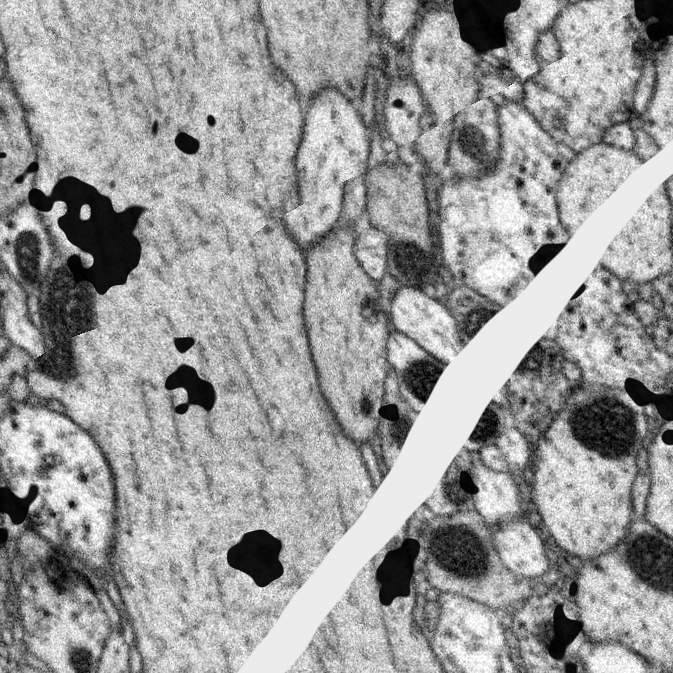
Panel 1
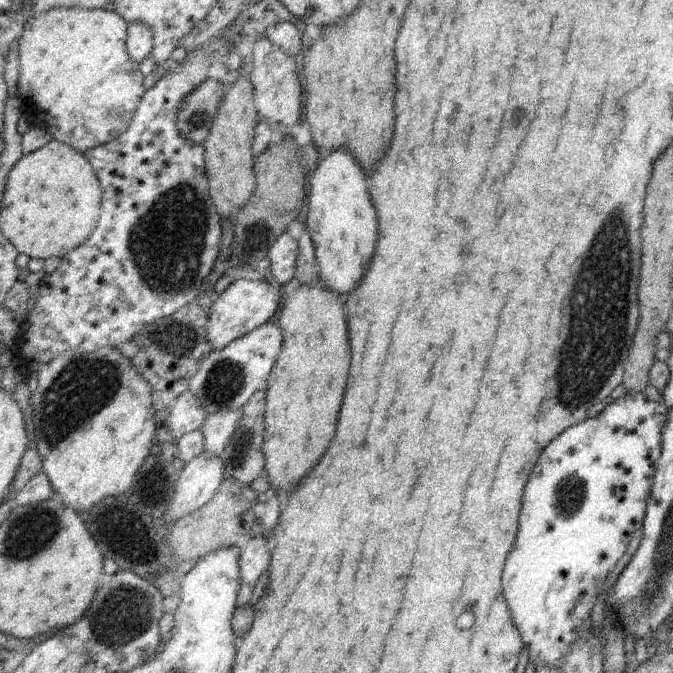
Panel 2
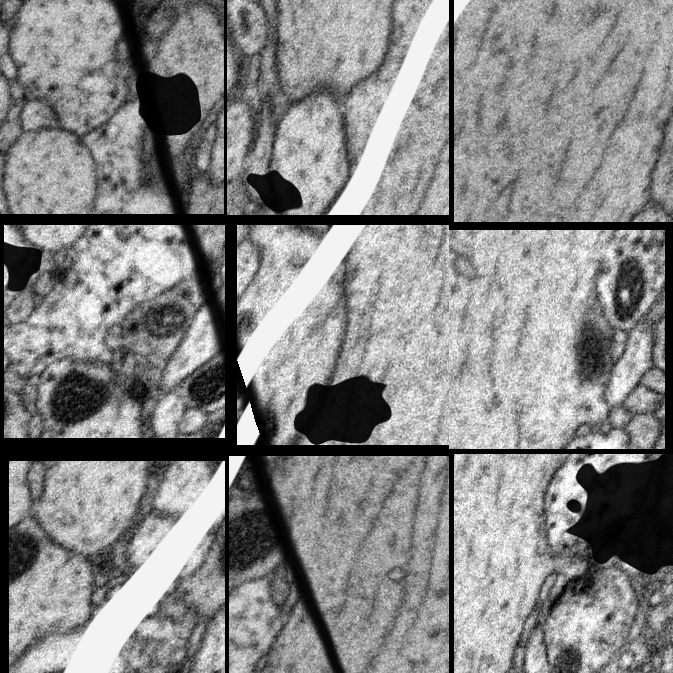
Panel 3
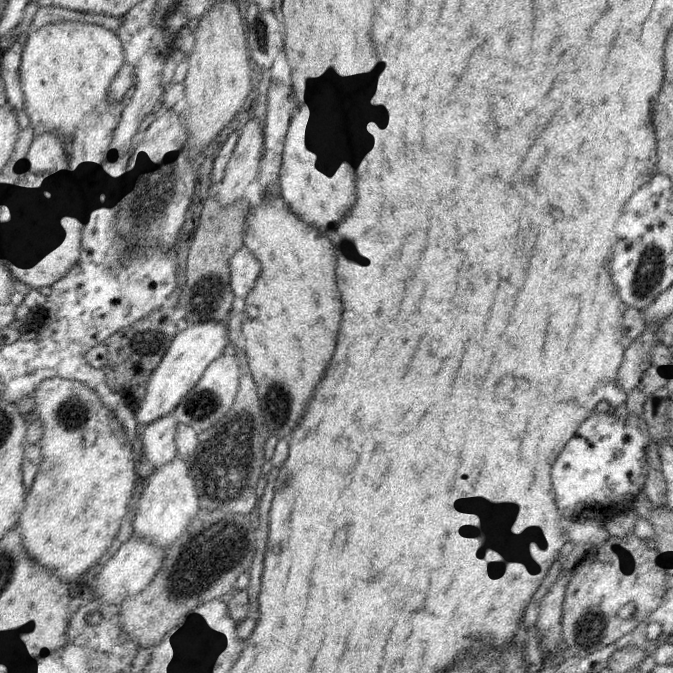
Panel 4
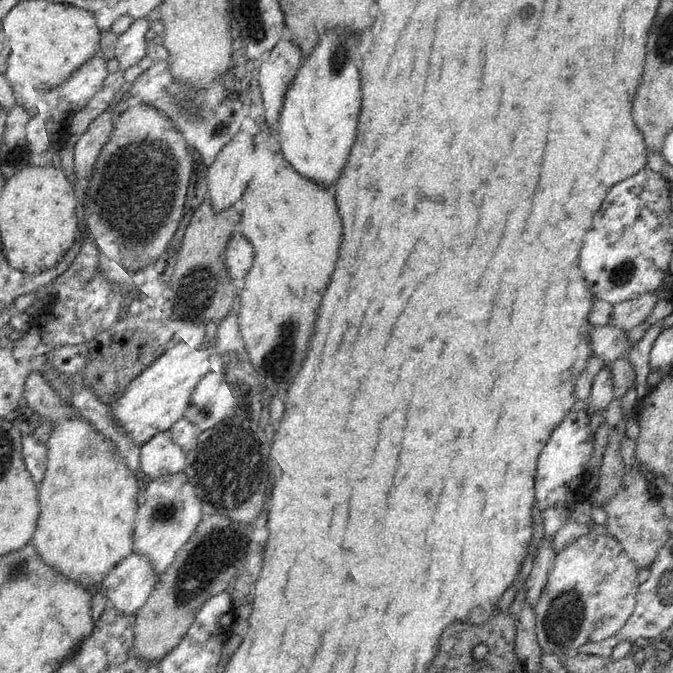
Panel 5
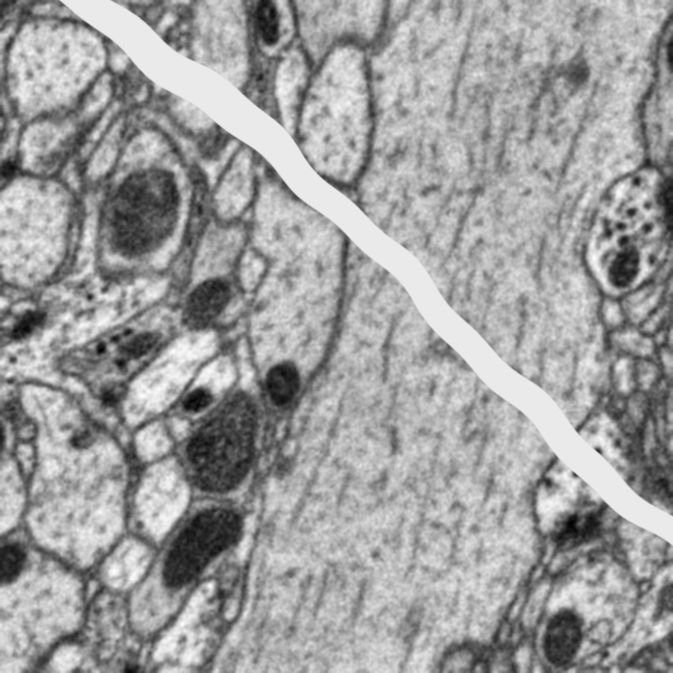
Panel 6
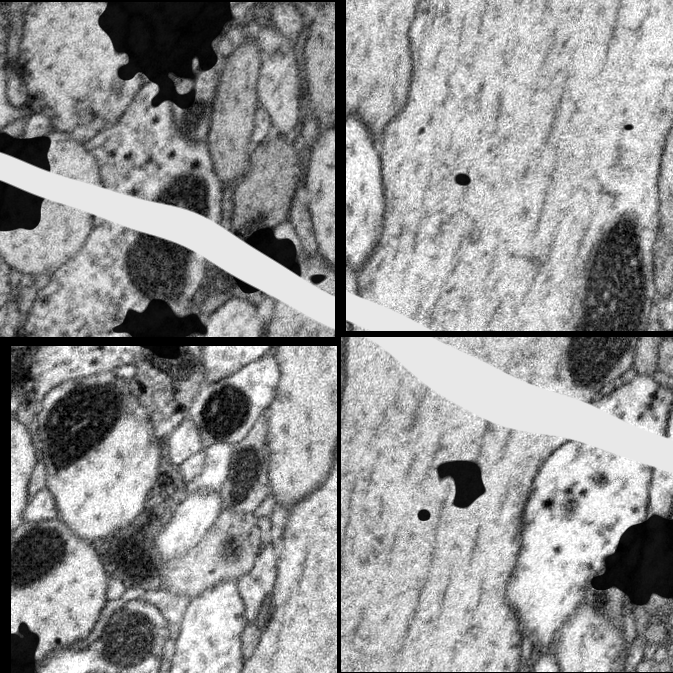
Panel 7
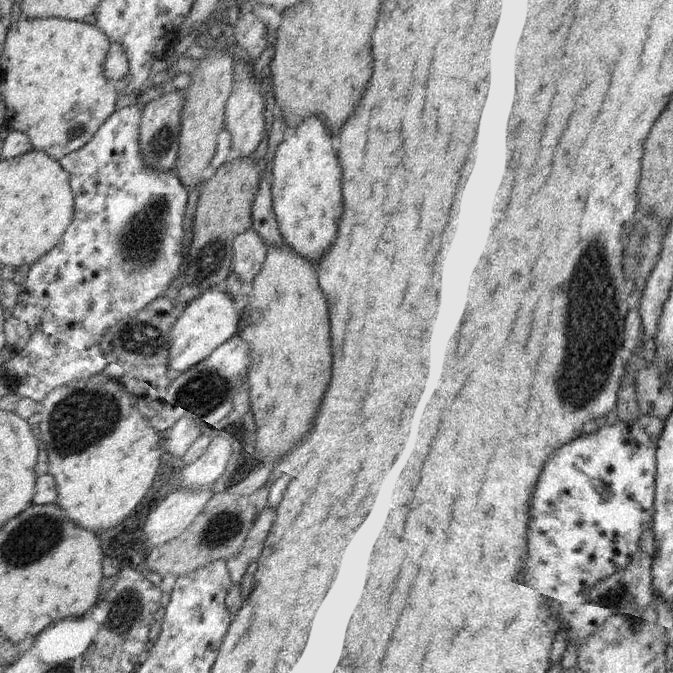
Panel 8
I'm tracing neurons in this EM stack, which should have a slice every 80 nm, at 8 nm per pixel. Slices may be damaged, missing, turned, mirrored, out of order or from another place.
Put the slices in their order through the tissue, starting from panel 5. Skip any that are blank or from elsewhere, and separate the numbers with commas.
5, 6, 4, 3, 1, 8, 7, 2

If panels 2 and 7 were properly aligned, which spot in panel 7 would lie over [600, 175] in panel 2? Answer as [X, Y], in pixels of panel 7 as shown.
[615, 154]

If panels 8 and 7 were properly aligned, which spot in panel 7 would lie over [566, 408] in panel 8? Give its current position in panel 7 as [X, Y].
[581, 377]

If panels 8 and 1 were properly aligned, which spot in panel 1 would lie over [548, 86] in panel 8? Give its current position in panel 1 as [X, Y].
[130, 94]

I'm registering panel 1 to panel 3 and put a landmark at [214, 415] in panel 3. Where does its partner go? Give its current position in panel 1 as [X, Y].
[472, 453]

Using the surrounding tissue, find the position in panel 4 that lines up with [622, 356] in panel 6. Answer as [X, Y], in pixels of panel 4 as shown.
[625, 363]

